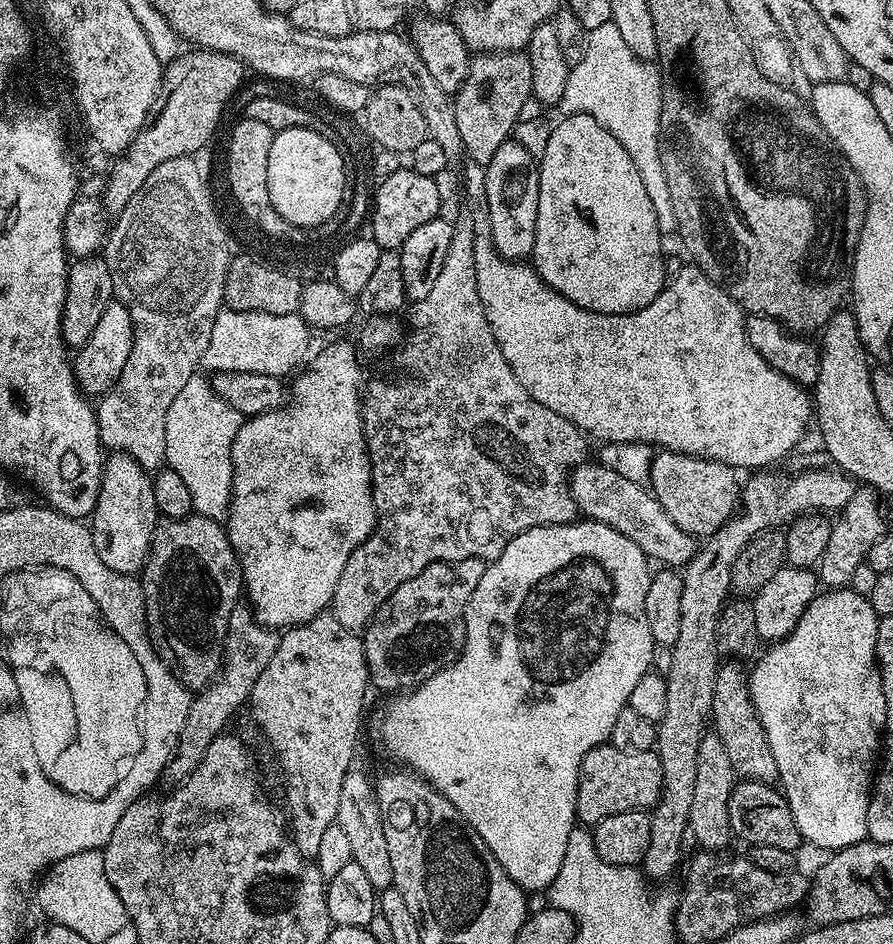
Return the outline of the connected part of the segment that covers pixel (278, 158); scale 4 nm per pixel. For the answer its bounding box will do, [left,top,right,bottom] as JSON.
[268,129,346,228]

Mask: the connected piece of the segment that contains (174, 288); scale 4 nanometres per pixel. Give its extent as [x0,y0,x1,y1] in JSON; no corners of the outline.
[96,156,229,472]

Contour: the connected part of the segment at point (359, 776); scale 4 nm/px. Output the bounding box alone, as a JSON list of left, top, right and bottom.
[336,770,394,890]

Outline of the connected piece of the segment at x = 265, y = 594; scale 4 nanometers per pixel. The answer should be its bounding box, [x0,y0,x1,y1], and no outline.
[226,342,376,630]

